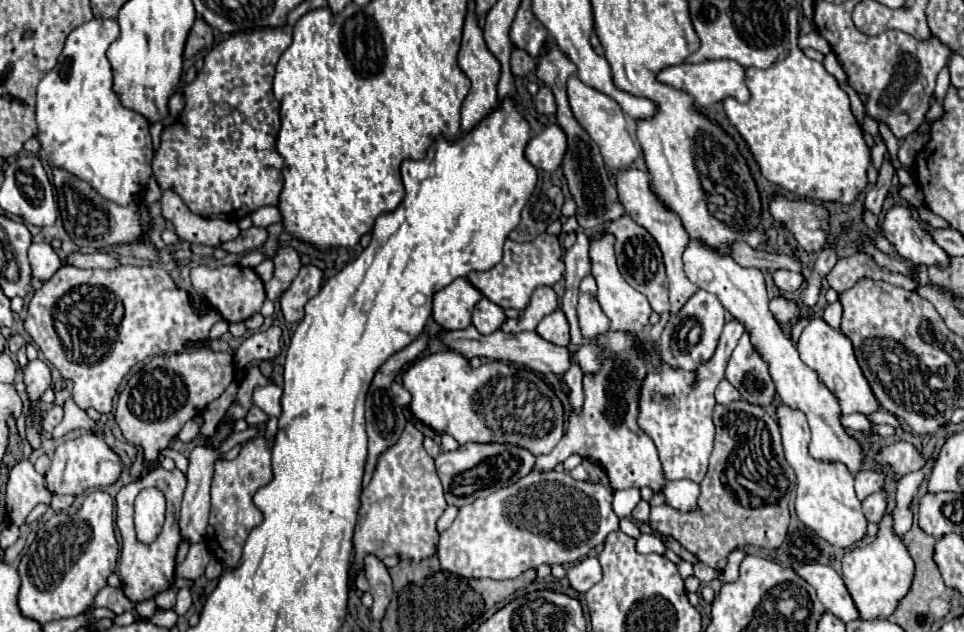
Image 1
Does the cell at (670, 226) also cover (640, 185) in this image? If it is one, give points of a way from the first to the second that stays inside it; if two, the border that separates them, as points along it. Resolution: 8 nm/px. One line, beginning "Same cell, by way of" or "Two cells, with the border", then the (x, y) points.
Same cell, by way of (653, 205)

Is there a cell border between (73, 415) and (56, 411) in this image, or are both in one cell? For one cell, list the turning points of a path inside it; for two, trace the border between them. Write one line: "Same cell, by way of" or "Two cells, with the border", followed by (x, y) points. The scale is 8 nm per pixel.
Two cells, with the border (49, 434), (62, 422), (64, 414), (63, 407)

